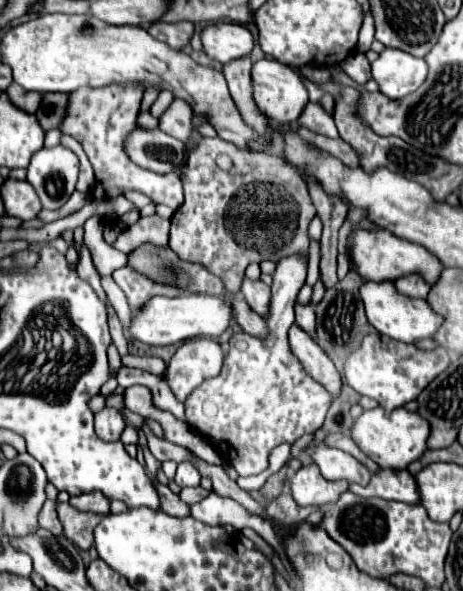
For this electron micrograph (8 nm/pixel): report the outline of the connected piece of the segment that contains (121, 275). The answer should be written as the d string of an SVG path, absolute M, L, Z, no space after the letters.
M128 266L118 268L112 274L112 278L124 290L132 312L138 312L154 296L172 296L172 298L182 296L182 290L170 290L170 286L158 286L156 282L150 282L150 278L142 278L142 274L130 270Z

